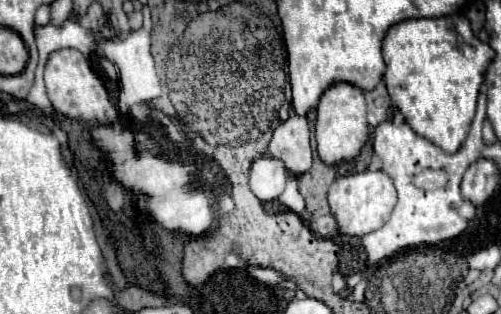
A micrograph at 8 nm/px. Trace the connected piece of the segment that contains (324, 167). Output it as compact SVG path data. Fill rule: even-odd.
M314 152L312 168L298 176L298 186L306 200L306 210L312 214L312 218L330 214L326 196L328 196L328 188L334 182L334 178L336 178L336 168L330 164L324 164L320 156Z

